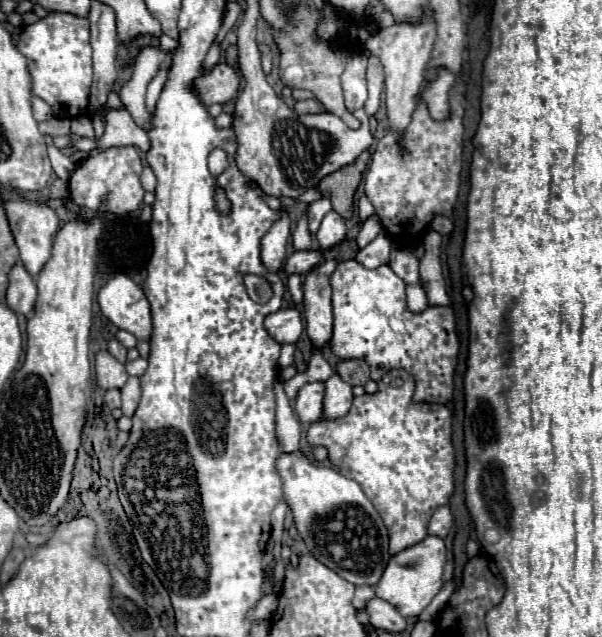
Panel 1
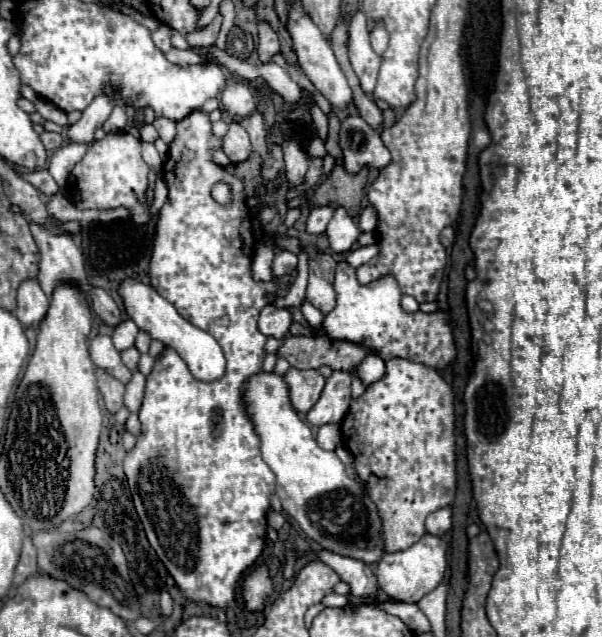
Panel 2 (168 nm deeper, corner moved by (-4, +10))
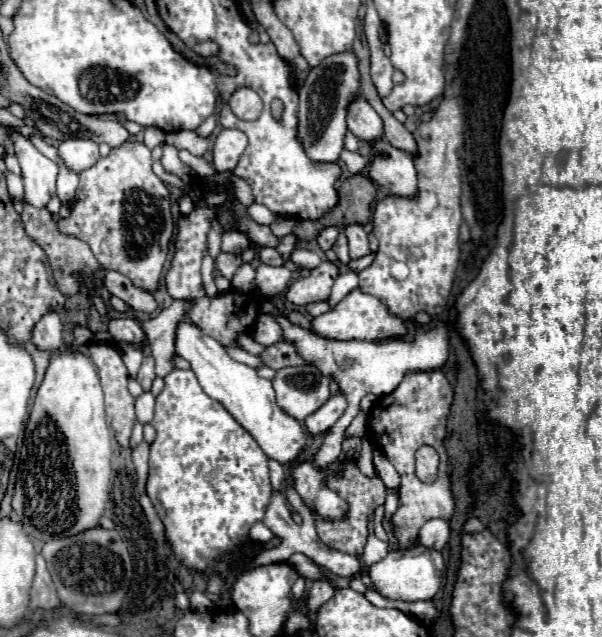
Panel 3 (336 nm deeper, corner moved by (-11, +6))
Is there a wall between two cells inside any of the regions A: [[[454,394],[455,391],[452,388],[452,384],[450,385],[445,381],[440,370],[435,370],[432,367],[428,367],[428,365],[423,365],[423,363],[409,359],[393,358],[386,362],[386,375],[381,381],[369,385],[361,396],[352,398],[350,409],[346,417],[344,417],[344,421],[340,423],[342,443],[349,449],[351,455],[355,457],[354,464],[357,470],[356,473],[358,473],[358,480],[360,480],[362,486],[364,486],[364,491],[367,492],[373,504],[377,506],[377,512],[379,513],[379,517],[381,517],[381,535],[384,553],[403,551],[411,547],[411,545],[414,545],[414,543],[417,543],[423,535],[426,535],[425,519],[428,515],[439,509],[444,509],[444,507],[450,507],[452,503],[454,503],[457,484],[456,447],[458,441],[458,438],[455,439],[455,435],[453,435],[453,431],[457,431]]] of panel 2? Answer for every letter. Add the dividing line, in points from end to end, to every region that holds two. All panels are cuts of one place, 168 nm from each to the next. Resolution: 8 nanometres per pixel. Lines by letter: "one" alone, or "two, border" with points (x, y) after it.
A: one

